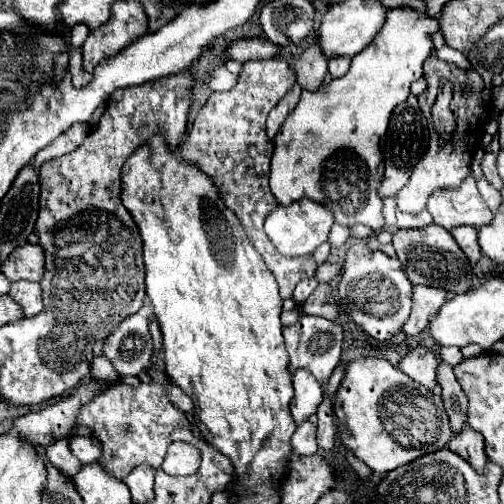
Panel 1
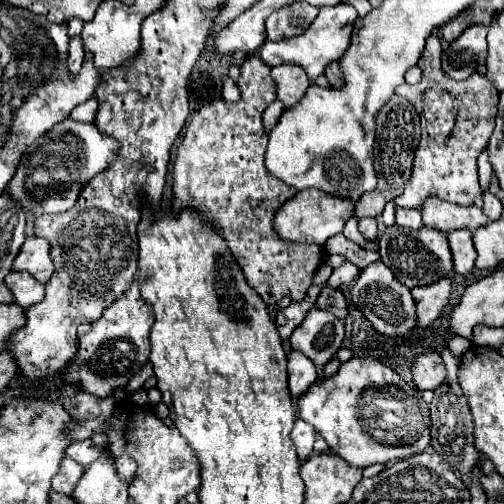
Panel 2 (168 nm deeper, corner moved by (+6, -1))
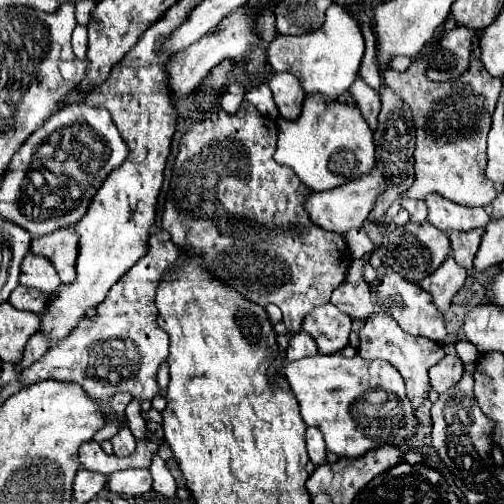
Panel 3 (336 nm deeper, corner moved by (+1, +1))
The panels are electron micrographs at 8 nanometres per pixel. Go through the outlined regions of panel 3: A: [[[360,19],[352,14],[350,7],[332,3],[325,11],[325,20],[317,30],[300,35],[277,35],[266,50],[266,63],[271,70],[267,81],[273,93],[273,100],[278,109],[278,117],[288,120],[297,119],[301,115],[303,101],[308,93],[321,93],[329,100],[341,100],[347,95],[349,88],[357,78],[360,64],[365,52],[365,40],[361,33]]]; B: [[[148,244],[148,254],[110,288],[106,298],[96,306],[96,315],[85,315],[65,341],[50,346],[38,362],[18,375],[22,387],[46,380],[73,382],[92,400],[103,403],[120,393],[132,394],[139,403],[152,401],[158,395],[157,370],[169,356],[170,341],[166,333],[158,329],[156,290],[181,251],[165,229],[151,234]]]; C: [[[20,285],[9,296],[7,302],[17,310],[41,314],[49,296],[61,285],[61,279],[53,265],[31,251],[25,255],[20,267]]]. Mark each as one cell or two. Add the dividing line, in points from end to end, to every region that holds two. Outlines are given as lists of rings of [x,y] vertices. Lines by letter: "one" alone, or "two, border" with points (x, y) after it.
A: two, border (271, 72), (288, 71), (292, 73), (299, 80), (306, 94)
B: one
C: two, border (20, 285), (33, 287), (48, 296)

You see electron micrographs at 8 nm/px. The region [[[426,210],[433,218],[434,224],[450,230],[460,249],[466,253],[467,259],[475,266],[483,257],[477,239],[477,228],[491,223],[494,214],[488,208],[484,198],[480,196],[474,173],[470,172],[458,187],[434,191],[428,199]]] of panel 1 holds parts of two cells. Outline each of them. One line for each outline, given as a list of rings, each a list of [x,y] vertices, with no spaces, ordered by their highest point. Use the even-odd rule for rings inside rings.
[[[472,172],[458,187],[434,191],[428,199],[426,210],[433,218],[434,224],[447,230],[462,225],[483,227],[491,223],[494,217],[484,198],[480,196]]]
[[[462,225],[461,227],[454,227],[454,229],[450,230],[450,233],[463,253],[466,253],[467,259],[475,266],[477,261],[483,257],[477,239],[477,228]]]

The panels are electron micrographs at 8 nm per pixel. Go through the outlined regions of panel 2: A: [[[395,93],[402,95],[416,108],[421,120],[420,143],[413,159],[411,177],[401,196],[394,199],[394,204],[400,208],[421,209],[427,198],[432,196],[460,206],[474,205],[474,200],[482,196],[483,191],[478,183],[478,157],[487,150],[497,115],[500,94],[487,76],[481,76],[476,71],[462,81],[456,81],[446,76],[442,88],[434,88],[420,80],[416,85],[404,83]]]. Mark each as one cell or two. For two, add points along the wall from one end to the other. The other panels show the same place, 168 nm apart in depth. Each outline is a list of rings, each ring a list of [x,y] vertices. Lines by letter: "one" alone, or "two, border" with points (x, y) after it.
A: one

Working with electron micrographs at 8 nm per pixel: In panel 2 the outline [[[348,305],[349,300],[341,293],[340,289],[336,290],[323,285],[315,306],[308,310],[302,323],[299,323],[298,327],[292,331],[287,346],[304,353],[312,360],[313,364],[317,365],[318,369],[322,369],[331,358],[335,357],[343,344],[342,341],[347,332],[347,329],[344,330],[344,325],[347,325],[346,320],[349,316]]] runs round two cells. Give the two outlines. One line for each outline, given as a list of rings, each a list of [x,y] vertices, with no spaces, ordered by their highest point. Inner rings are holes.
[[[325,286],[321,288],[320,295],[317,296],[315,306],[320,310],[330,312],[340,320],[348,320],[349,300],[341,293],[341,290]]]
[[[314,306],[292,331],[287,346],[304,353],[318,369],[322,369],[343,344],[347,332],[344,325],[347,325],[346,321]]]

